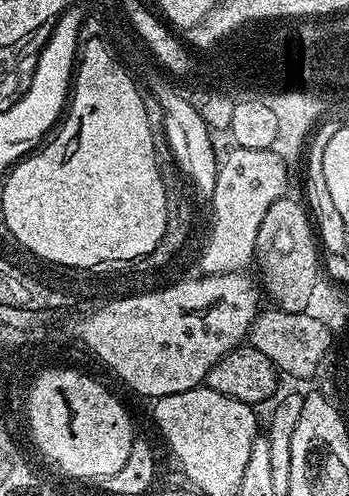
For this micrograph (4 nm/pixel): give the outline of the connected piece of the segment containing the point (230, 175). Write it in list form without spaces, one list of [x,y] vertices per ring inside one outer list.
[[[231,146],[229,150],[220,159],[221,166],[225,169],[219,170],[216,177],[216,189],[212,196],[214,224],[210,227],[206,248],[202,251],[201,270],[208,275],[223,275],[251,266],[260,223],[264,220],[268,207],[288,191],[288,167],[274,151],[236,146]]]

